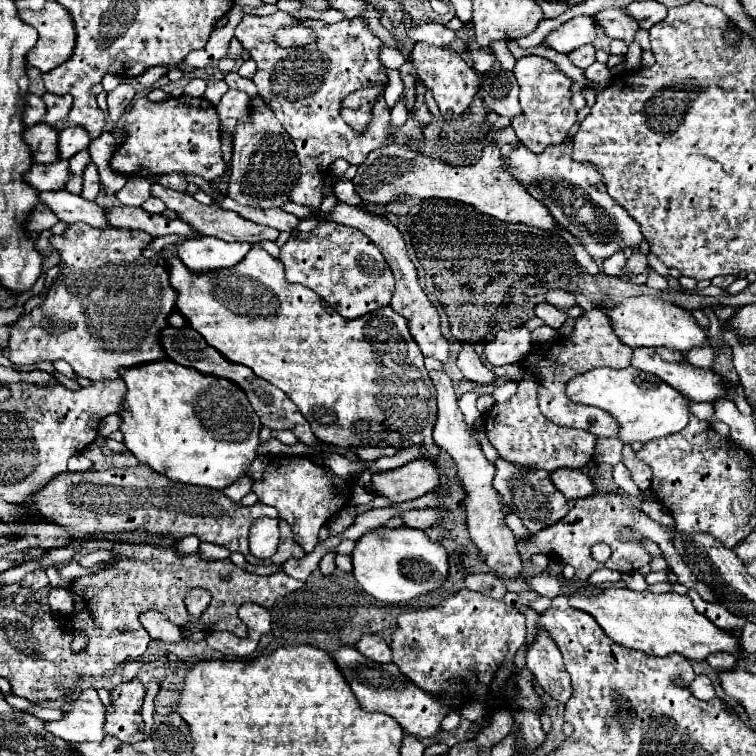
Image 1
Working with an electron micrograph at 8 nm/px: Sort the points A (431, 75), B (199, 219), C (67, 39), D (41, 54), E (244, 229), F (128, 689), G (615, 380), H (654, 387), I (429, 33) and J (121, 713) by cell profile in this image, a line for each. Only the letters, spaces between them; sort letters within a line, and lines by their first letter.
A
B E
C D
F J
G H
I

